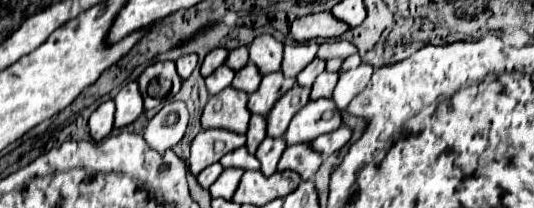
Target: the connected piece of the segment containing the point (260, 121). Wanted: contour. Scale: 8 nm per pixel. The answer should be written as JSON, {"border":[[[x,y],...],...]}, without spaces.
{"border":[[[253,114],[251,122],[249,122],[249,130],[247,130],[247,150],[249,154],[255,154],[255,150],[259,148],[259,144],[263,142],[263,138],[267,136],[267,118]]]}

